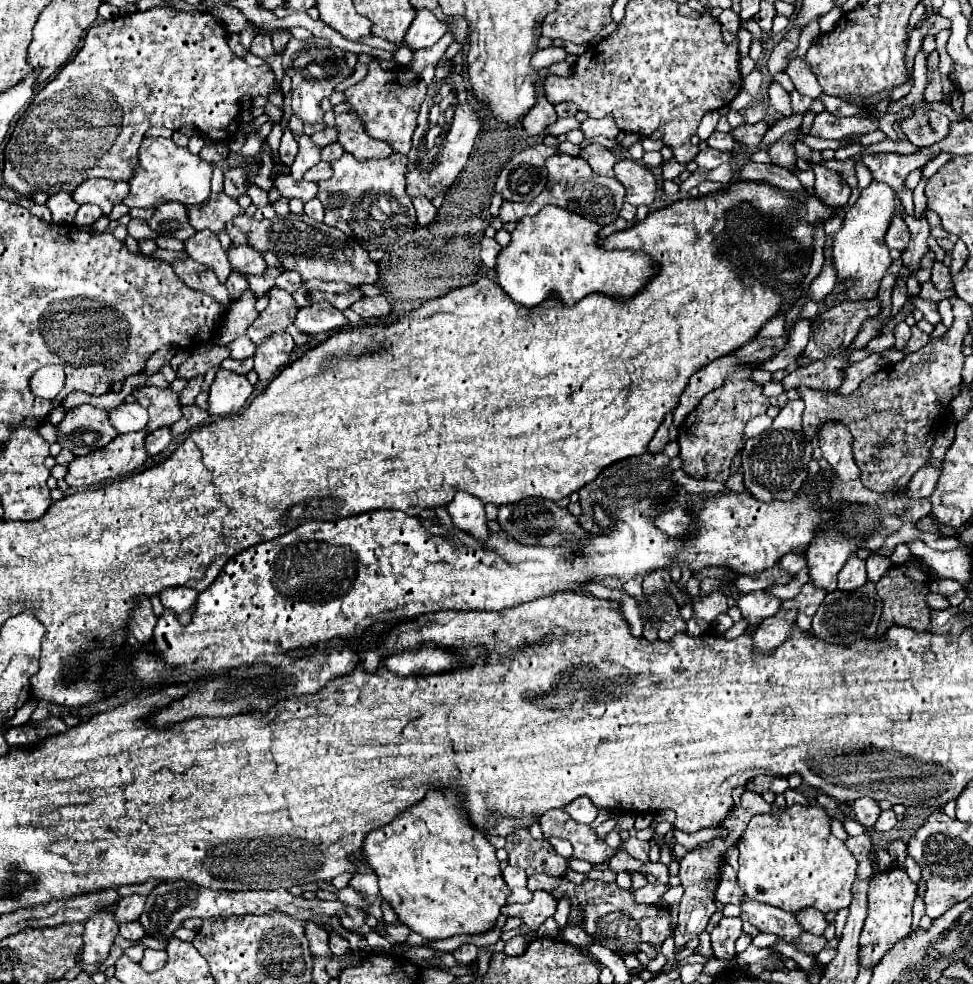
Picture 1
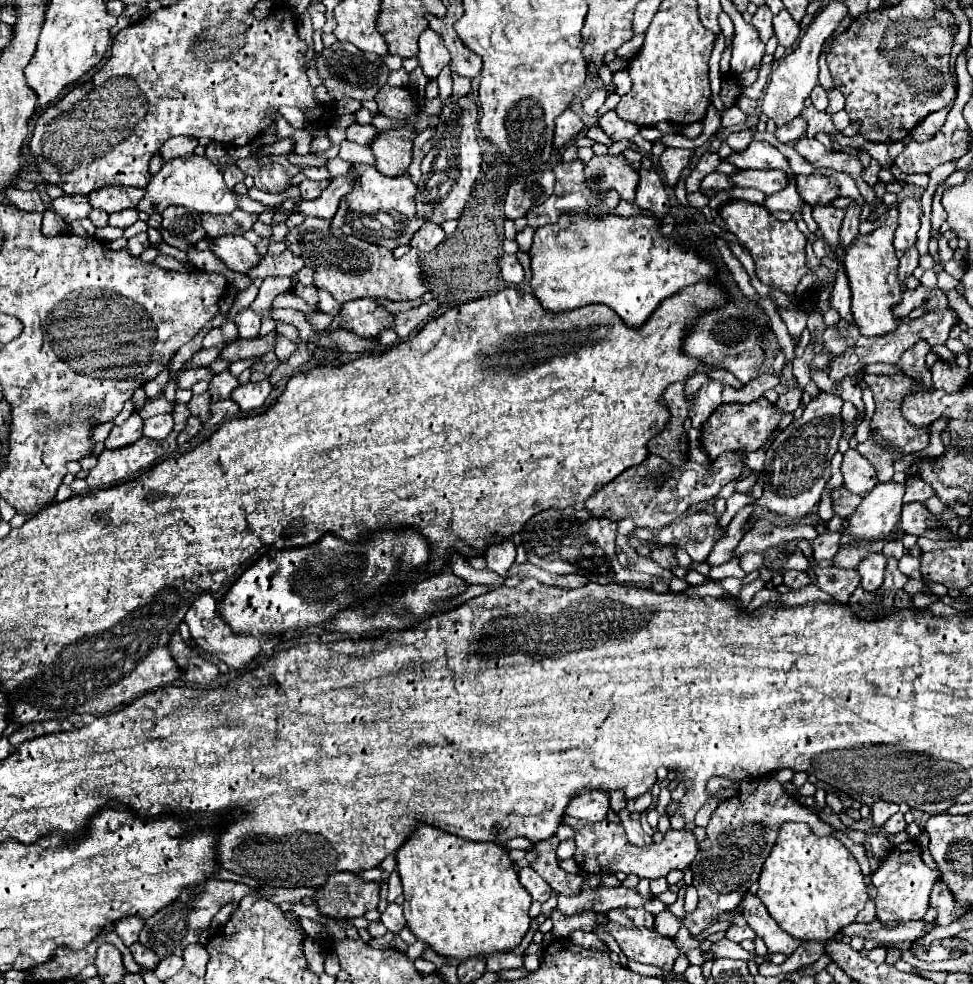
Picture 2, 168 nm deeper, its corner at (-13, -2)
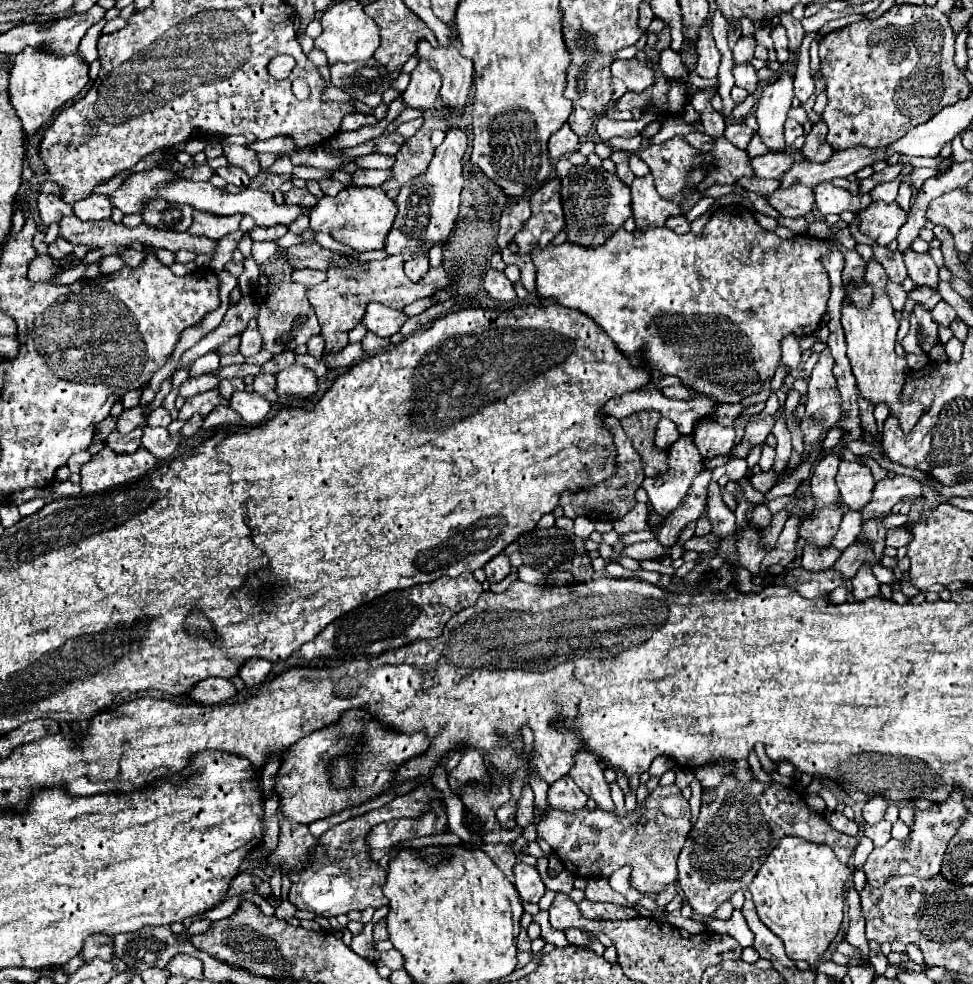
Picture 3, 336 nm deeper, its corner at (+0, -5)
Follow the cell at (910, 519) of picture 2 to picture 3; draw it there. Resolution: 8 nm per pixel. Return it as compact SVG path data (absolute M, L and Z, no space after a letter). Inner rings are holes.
M904 528L888 530L888 534L886 534L886 546L900 548L900 546L906 546L908 542L910 542L910 532L906 532Z

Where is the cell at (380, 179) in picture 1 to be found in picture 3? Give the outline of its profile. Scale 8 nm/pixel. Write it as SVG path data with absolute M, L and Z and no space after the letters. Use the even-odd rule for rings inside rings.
M346 188L338 196L330 198L324 196L312 210L310 210L310 226L314 230L322 230L330 234L336 242L350 246L356 252L368 250L382 250L384 238L392 228L396 218L396 204L384 194L382 188Z

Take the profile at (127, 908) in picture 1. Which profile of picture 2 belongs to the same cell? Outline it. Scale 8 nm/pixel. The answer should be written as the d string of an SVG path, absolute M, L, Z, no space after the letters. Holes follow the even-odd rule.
M131 915L131 917L123 917L115 923L115 933L123 939L123 943L127 947L131 947L139 939L139 933L143 927L145 927L145 919L139 915Z

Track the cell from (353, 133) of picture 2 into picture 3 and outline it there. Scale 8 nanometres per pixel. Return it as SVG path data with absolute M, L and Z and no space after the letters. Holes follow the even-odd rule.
M394 132L394 134L390 134L390 136L378 136L378 138L374 138L374 142L376 142L378 152L396 154L396 152L400 152L400 146L406 142L406 138L404 138L402 134Z

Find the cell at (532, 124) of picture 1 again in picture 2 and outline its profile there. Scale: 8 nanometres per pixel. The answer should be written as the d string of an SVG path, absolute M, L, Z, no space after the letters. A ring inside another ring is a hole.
M565 109L557 119L555 119L555 133L553 133L553 147L561 149L565 147L571 139L575 139L583 131L583 121L579 115L575 115L571 109Z

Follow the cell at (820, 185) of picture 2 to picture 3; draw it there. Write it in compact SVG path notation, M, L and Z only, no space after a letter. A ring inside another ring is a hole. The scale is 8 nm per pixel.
M832 182L818 184L814 190L816 196L816 210L820 214L842 214L842 212L858 212L860 208L868 208L872 204L870 194L852 196L844 188L836 188Z

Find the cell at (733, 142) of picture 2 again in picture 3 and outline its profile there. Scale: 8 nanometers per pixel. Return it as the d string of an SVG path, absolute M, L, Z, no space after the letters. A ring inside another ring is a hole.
M728 124L724 136L726 136L726 140L730 140L736 148L746 148L748 142L752 140L752 136L754 136L754 130L748 128L746 124Z

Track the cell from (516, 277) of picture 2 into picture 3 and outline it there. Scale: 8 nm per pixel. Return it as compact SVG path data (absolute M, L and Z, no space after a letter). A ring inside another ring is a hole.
M488 270L484 276L484 290L488 292L488 296L504 306L514 304L516 302L516 290L512 286L512 282L506 278L504 272L498 270Z

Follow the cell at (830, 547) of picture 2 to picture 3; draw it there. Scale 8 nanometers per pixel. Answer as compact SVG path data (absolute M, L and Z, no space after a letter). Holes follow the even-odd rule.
M846 512L840 522L840 530L838 530L836 538L832 540L832 546L838 548L840 552L846 550L860 536L862 524L864 524L864 518L858 512Z

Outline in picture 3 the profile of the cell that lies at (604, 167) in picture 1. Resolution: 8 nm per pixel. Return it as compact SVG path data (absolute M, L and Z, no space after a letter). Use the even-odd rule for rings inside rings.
M590 164L570 168L568 176L562 180L560 196L566 220L566 242L584 248L604 246L608 238L632 216L630 188L624 186L616 174L610 174L604 168L592 168Z

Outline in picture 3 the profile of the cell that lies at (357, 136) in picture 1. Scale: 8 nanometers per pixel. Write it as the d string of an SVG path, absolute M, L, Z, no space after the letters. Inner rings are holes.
M430 116L424 122L424 128L416 132L408 142L404 142L404 150L396 154L396 166L392 166L392 178L382 184L382 190L388 192L392 188L402 188L412 178L424 174L428 162L434 156L434 146L430 144L430 132L434 128L446 128L448 120L444 116Z

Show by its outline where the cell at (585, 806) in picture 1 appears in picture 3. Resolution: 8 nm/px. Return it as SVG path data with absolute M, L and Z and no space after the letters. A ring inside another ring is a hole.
M570 776L556 780L548 790L548 804L560 810L580 810L586 806L588 796L576 786Z

